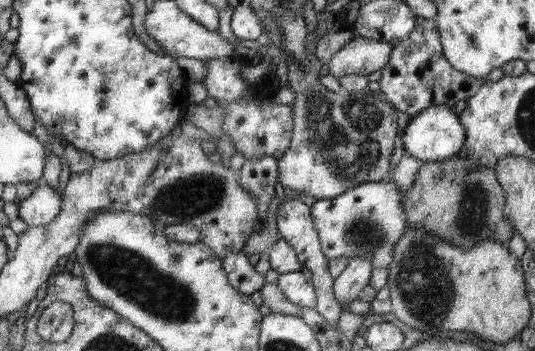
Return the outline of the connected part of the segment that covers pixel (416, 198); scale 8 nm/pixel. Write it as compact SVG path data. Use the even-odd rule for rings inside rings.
M460 156L441 162L424 162L418 169L414 183L405 194L405 202L401 203L410 226L420 226L430 236L449 240L459 248L473 248L487 238L505 244L511 240L513 225L505 215L507 194L494 169ZM458 170L463 174L460 181L455 175Z

